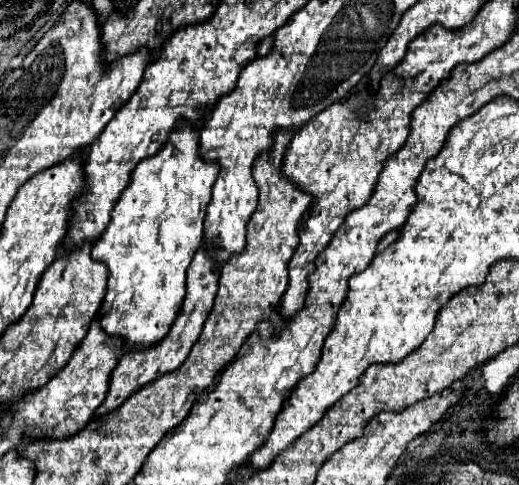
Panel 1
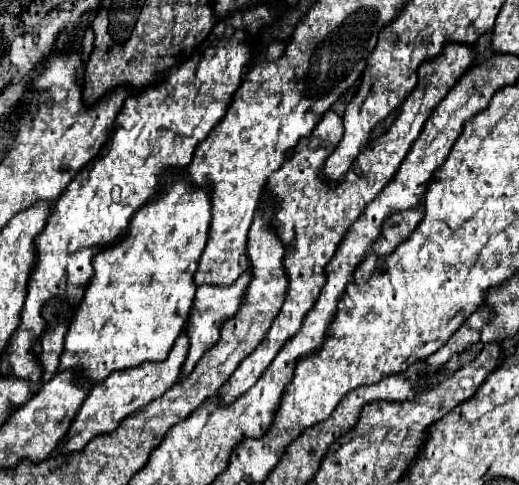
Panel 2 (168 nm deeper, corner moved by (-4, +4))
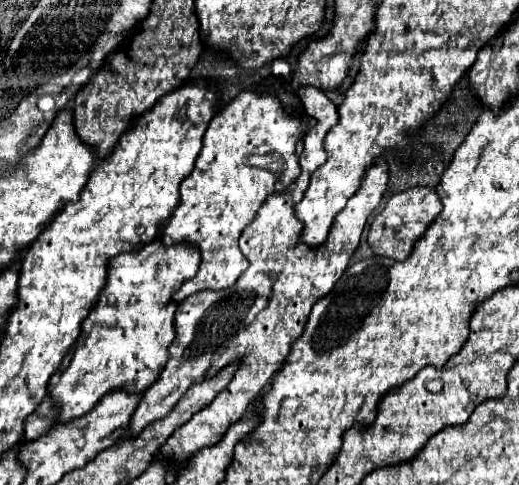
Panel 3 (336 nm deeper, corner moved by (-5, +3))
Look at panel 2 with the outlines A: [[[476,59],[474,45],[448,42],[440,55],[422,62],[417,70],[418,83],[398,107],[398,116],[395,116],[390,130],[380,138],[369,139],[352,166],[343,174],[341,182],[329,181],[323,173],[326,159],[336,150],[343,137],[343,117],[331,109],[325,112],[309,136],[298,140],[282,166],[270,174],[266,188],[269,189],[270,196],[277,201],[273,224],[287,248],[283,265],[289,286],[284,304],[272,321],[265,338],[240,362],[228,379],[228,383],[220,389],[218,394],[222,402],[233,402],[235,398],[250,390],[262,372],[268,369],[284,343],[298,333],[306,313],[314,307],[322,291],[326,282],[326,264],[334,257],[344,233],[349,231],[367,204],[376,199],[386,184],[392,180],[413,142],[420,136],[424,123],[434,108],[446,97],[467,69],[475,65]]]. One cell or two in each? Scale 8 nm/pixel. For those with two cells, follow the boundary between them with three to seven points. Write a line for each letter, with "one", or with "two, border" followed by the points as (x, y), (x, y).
A: one

